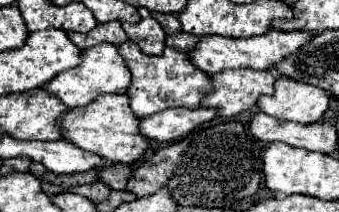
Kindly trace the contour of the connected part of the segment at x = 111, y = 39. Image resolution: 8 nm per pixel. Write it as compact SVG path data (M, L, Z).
M108 21L108 23L100 23L96 25L92 31L88 33L66 33L68 39L78 47L78 49L88 49L100 43L112 43L112 45L120 45L122 41L126 41L126 33L122 31L118 21Z

